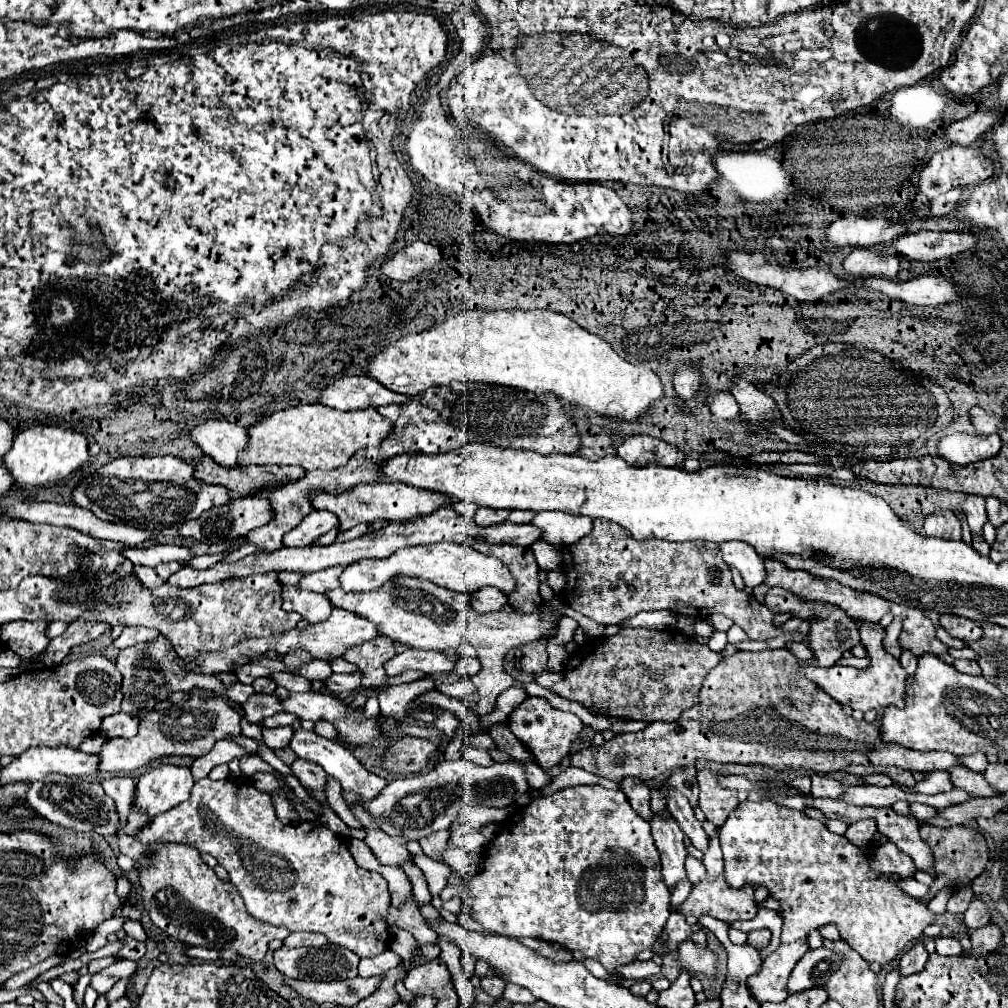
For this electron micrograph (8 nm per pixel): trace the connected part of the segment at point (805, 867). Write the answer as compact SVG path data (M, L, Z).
M773 801L739 803L719 829L719 841L727 885L765 887L769 897L781 903L777 909L783 919L781 945L763 961L761 971L747 981L759 1003L777 1003L787 997L787 979L799 957L807 953L807 935L813 929L835 925L841 939L867 963L887 965L907 943L917 941L923 929L937 917L923 901L907 895L897 885L901 881L899 875L879 875L879 871L873 871L873 843L859 849L847 837L831 833L821 821Z

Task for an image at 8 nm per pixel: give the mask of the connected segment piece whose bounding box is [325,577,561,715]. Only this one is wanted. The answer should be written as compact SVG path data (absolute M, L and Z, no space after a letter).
M395 577L395 579L391 579L391 583L387 583L385 587L381 587L379 591L369 591L369 593L343 593L343 589L333 589L333 591L327 591L325 595L329 597L329 601L335 607L353 611L353 613L357 613L357 615L361 615L361 617L377 623L381 635L387 635L393 641L405 643L409 647L415 647L415 649L457 649L463 643L473 645L477 649L477 657L481 661L481 670L471 677L471 681L475 686L475 695L473 697L465 697L463 703L469 709L473 709L477 715L491 713L493 707L495 707L497 695L515 683L511 679L511 675L505 673L505 669L503 669L503 657L513 647L519 647L519 645L537 641L541 637L547 637L557 627L557 623L561 619L561 617L557 617L555 621L545 621L543 619L543 613L555 613L551 609L545 609L545 611L539 609L535 613L523 613L523 615L519 615L519 613L515 613L511 609L499 609L495 613L477 613L471 607L469 595L459 593L459 591L449 591L449 589L437 587L435 583L429 583L429 581L423 581L423 579L411 579L411 577L401 577L401 579Z

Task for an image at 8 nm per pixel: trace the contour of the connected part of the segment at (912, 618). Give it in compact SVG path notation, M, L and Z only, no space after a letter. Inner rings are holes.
M905 607L899 645L903 651L907 649L915 657L921 657L925 653L931 653L931 655L945 653L945 645L935 637L931 619L927 619L919 609L913 609L913 607Z

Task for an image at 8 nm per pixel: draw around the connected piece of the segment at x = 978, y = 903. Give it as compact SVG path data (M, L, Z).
M973 899L969 909L965 911L963 915L963 921L967 925L967 929L979 929L979 927L985 927L989 923L989 909L987 905L981 901L981 899Z

